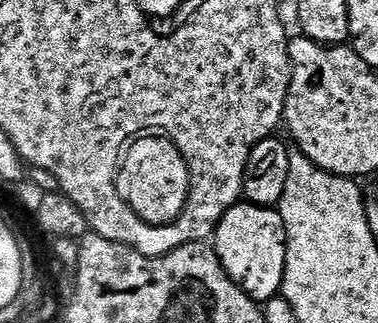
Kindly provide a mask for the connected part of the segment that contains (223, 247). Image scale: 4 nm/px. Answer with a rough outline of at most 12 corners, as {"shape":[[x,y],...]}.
{"shape":[[236,204],[213,247],[252,300],[280,295],[287,231],[274,207]]}

